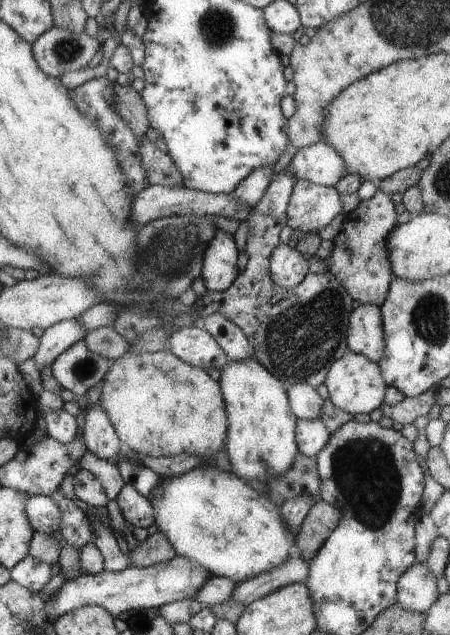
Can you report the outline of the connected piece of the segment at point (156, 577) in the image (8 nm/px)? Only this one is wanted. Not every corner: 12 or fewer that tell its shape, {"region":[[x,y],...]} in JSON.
{"region":[[184,555],[65,580],[45,616],[114,618],[190,600],[211,577]]}

